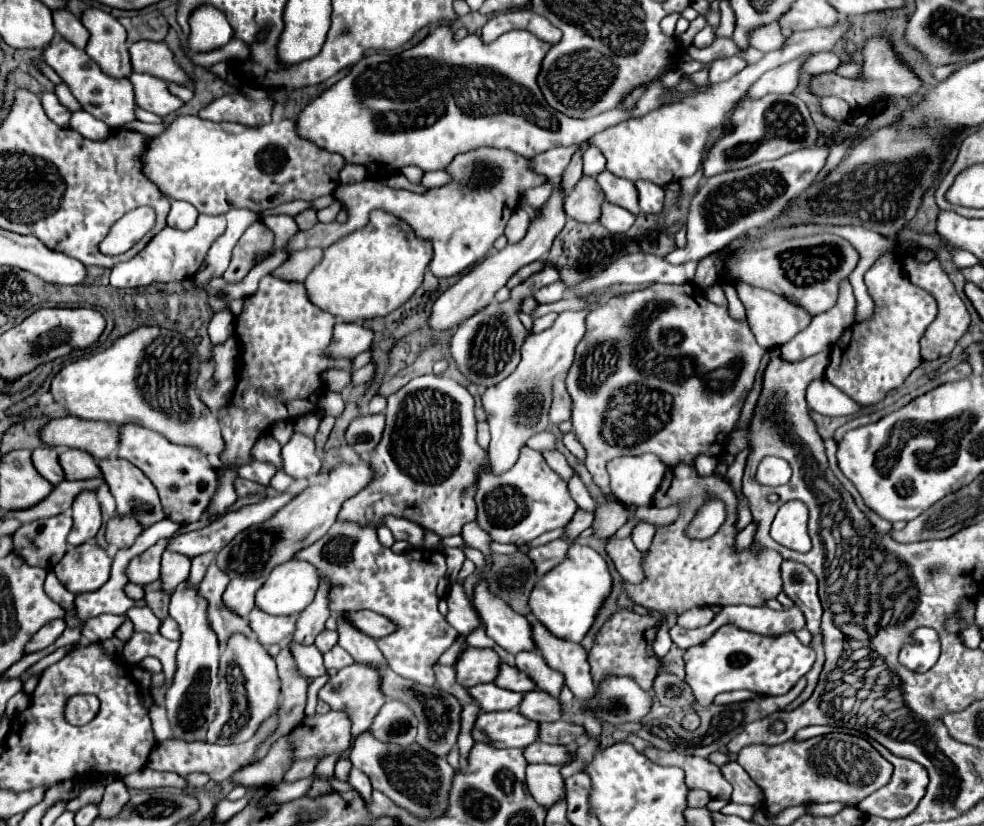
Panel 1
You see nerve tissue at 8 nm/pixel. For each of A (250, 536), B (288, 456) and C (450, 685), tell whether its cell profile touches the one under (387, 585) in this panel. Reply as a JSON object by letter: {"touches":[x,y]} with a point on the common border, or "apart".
{"A":{"touches":[316,541]},"B":"apart","C":{"touches":[434,674]}}

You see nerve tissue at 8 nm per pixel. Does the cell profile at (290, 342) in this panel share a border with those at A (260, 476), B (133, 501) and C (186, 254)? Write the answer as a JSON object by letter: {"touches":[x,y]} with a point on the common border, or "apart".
{"A":{"touches":[244,463]},"B":"apart","C":"apart"}

